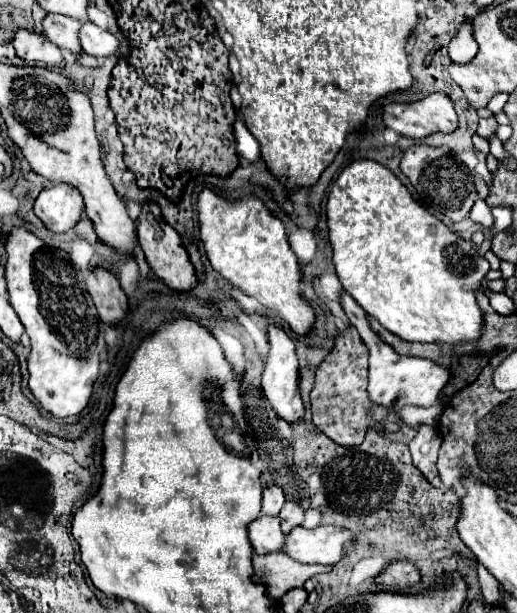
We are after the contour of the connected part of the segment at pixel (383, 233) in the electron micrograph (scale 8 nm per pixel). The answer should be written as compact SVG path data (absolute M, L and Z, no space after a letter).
M358 159L354 163L350 163L340 177L334 181L332 191L328 195L328 231L330 231L330 243L334 249L332 261L336 267L336 275L342 283L342 287L356 299L356 303L374 319L378 319L382 323L382 327L386 327L388 331L392 331L394 335L398 335L404 341L418 341L418 343L438 343L438 345L458 345L458 343L470 343L476 341L482 333L484 327L484 313L476 301L476 291L482 287L482 281L486 279L486 273L490 271L490 263L484 259L484 255L480 255L474 245L462 237L458 237L456 233L452 233L438 217L434 217L432 213L428 213L422 205L418 205L410 191L402 185L402 181L384 165L370 161L370 159Z

